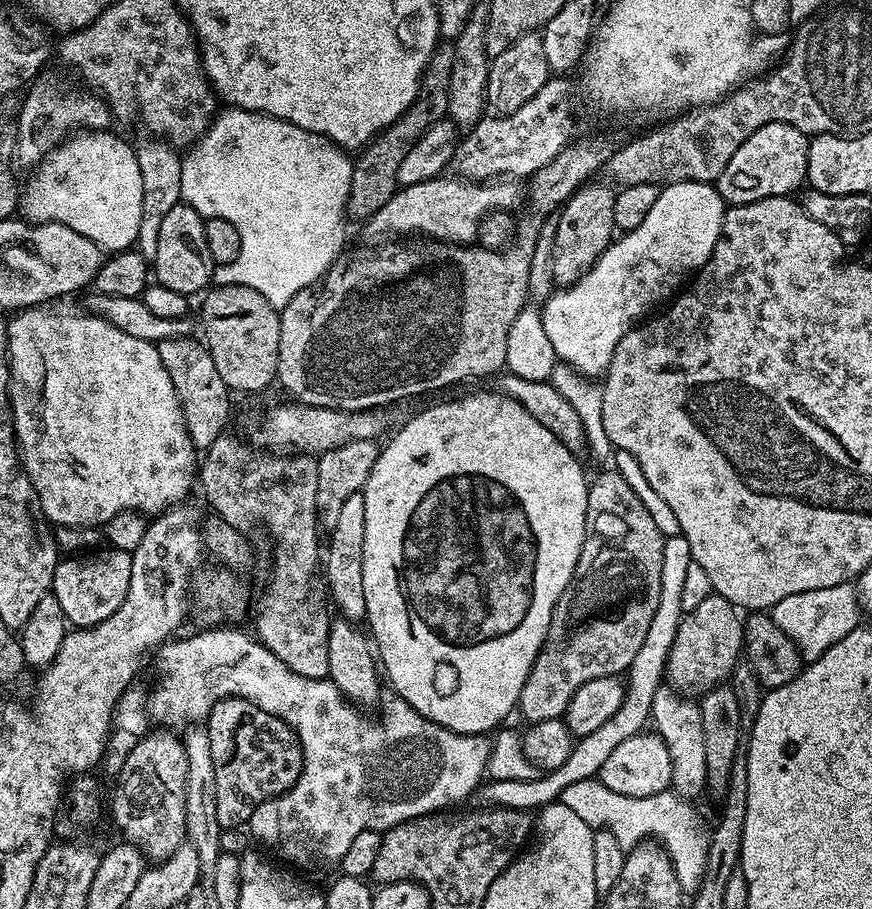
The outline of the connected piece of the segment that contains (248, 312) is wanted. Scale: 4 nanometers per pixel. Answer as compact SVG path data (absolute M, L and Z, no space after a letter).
M222 284L203 293L204 301L200 304L200 324L204 327L203 343L208 349L210 358L214 358L214 366L218 366L218 374L222 374L222 382L233 393L260 392L268 383L276 380L278 370L278 334L280 333L280 314L278 309L270 306L258 290L250 290L250 286Z

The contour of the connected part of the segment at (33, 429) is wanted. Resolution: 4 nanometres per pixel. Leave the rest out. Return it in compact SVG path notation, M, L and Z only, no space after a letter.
M61 298L51 302L37 304L35 308L26 308L17 311L15 315L8 320L8 365L10 366L10 398L12 399L12 413L14 414L14 430L16 431L16 445L20 447L20 462L24 465L24 473L30 478L30 482L36 491L36 497L40 503L40 511L45 521L51 522L53 525L63 526L66 528L90 528L93 526L102 526L110 518L114 518L114 514L122 514L123 512L142 512L145 514L163 514L169 508L187 501L188 491L194 488L198 480L198 449L192 444L192 439L188 437L188 431L184 425L184 415L180 409L180 399L174 390L174 382L170 382L170 374L166 374L166 366L162 366L162 358L158 358L158 350L156 344L150 340L142 338L133 338L131 334L122 334L122 330L118 330L118 326L114 326L110 322L106 322L100 316L94 316L91 312L81 311L81 316L76 316L76 308L72 305L73 301L68 298Z

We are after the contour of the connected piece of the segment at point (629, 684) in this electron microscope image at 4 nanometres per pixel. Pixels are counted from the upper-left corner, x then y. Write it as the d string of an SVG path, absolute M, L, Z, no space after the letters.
M683 535L667 537L663 546L662 588L659 591L658 609L654 612L653 621L650 622L641 649L638 650L634 656L634 662L627 670L625 696L622 706L618 708L618 713L608 721L602 722L602 726L598 726L594 734L579 737L573 743L570 758L566 758L562 766L549 772L534 774L530 778L489 779L481 783L478 789L481 805L532 812L546 807L547 804L555 804L563 797L566 786L599 777L606 758L610 758L614 749L622 742L626 742L626 738L634 738L649 727L654 694L658 687L663 685L669 652L673 648L674 638L677 637L678 626L683 620L682 589L686 584L686 573L691 563L693 563L693 558L686 537Z

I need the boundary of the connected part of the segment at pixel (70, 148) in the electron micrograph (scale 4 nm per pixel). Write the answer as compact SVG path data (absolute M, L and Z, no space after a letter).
M88 130L77 131L63 140L36 165L28 189L25 187L22 192L23 215L37 224L53 220L70 226L70 230L78 230L78 234L90 238L90 242L108 254L131 249L138 238L138 226L142 222L142 170L138 170L135 147L112 132L84 131Z

